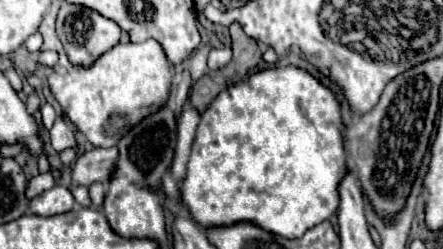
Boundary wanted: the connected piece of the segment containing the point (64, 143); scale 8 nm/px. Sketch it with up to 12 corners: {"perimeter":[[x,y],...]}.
{"perimeter":[[62,118],[50,130],[56,152],[74,148],[78,140],[74,130]]}

